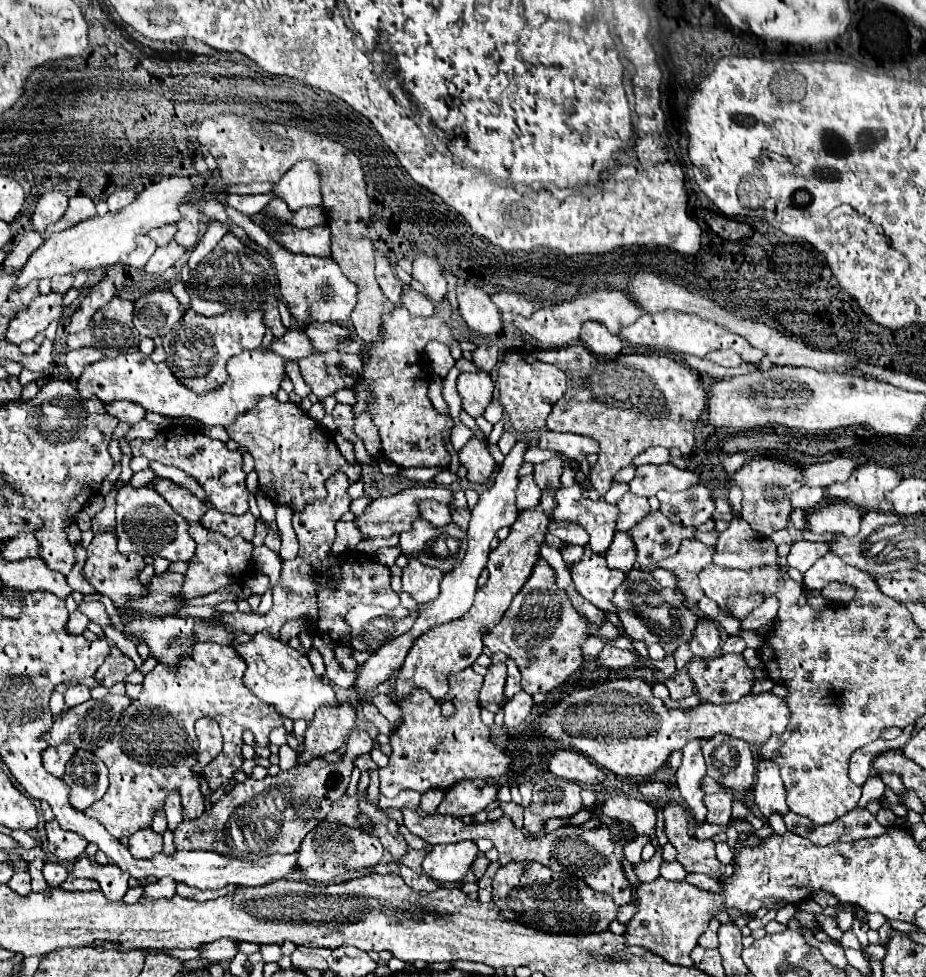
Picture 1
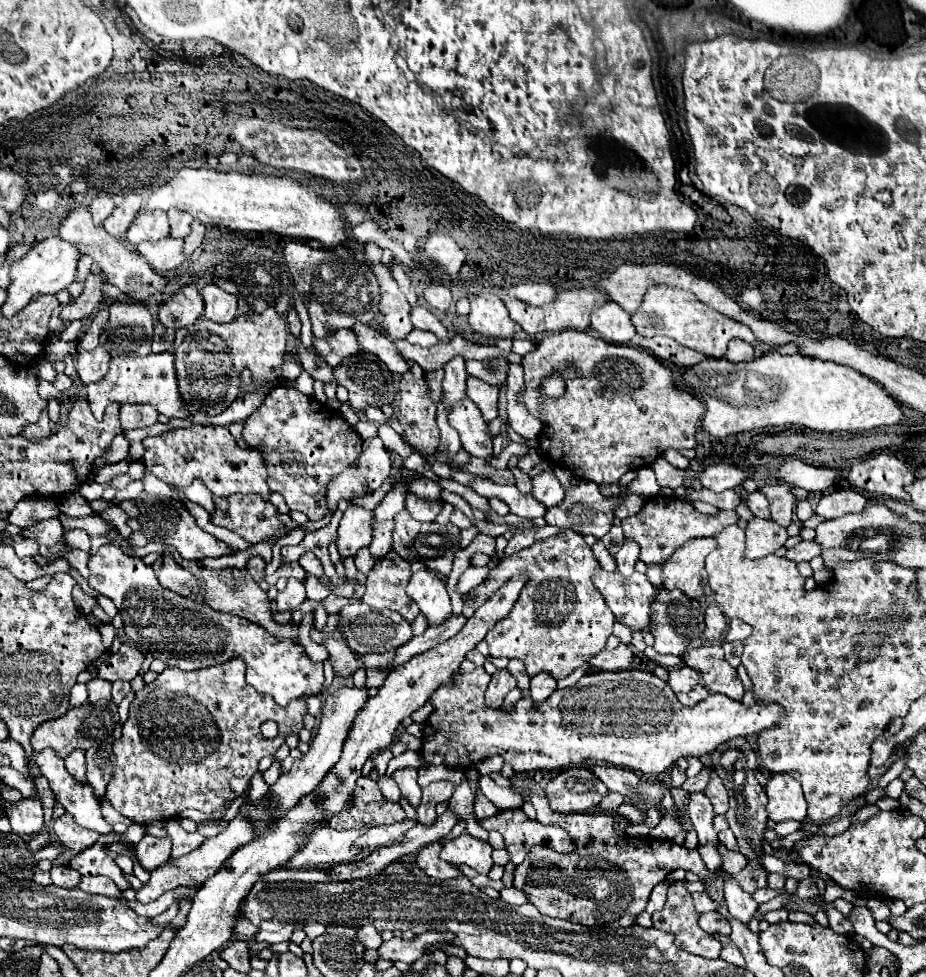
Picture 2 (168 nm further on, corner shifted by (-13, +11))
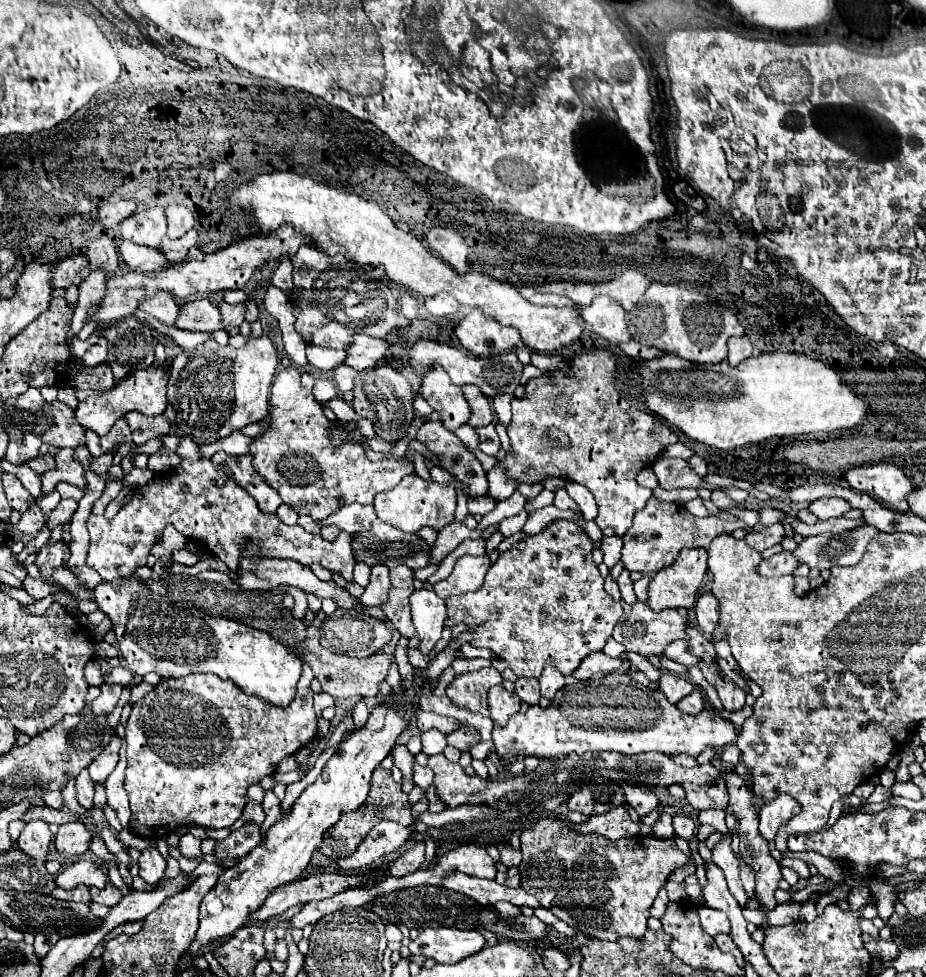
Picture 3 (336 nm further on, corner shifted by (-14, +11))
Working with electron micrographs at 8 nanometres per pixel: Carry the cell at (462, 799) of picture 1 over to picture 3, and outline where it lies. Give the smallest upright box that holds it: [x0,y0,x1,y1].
[248,874,370,922]

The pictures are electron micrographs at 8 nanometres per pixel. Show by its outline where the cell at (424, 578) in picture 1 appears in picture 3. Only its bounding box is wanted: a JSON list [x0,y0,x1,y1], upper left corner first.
[410,590,446,656]

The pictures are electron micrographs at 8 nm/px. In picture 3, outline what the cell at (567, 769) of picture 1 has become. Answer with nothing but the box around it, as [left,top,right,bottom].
[622,786,658,818]

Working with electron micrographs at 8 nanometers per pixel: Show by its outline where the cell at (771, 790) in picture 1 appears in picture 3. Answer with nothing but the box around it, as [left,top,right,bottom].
[758,796,800,842]

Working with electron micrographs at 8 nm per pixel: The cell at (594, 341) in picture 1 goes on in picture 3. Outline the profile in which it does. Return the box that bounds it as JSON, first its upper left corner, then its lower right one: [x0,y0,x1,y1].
[580,296,630,344]

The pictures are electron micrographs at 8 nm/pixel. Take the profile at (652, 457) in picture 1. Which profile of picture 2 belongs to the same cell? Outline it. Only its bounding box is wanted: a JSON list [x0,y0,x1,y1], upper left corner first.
[663,450,689,468]

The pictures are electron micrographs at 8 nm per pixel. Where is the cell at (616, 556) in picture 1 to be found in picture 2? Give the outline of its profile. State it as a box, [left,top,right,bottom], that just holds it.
[615,540,639,576]

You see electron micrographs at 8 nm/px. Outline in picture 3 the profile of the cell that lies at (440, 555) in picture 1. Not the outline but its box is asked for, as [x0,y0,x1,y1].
[352,520,430,570]

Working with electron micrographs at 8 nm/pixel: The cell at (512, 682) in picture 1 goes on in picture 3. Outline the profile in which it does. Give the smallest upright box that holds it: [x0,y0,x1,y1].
[516,678,540,706]

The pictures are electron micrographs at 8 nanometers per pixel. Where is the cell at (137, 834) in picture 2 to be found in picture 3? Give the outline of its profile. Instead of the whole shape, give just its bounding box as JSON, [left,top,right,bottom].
[54,860,108,890]

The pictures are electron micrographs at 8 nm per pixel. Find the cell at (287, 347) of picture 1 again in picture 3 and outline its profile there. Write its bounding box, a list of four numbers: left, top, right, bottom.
[346,334,390,370]

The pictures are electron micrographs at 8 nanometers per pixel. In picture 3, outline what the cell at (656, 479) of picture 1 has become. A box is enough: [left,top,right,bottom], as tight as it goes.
[712,492,744,510]

